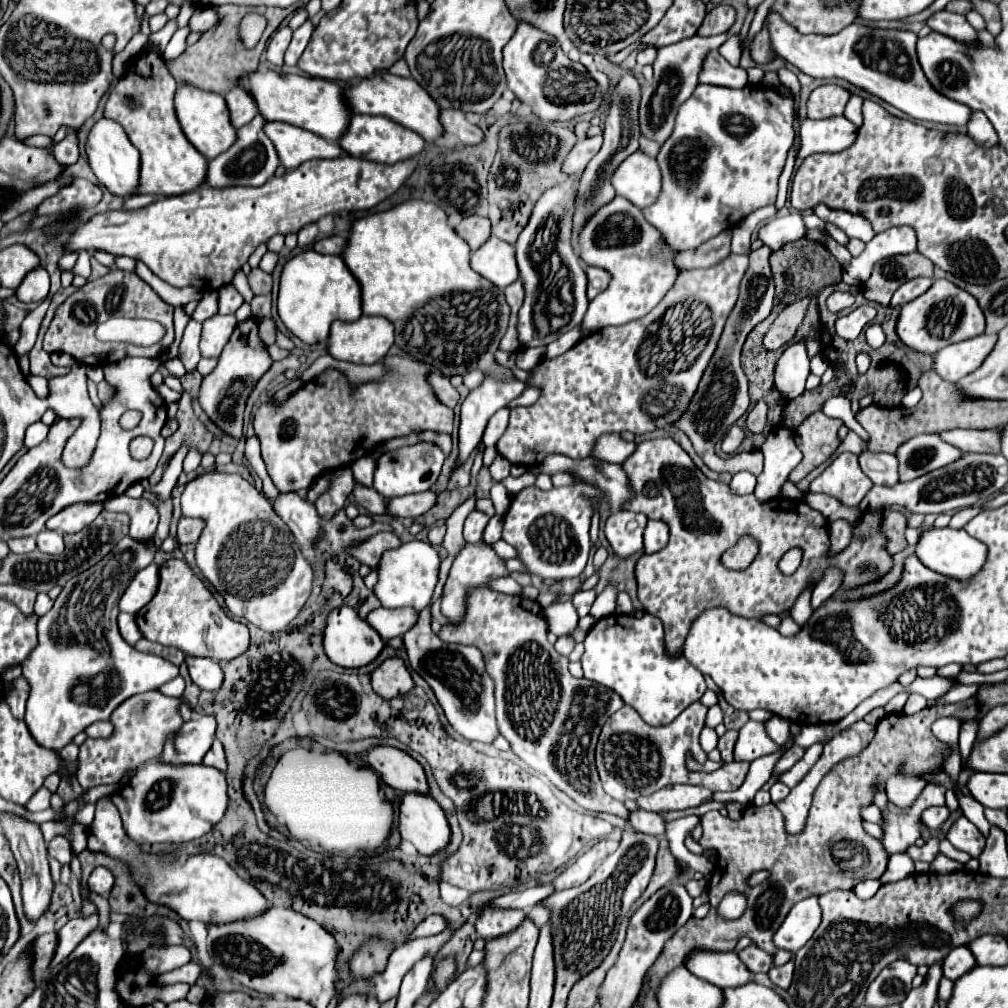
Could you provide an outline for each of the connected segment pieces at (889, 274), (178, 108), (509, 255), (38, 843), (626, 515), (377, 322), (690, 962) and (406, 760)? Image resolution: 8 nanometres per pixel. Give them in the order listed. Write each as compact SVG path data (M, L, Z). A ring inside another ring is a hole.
M918 251L884 259L874 267L870 279L862 283L862 295L868 301L890 305L892 293L902 283L916 277L932 277L932 271L934 271L934 265Z
M180 81L174 93L174 111L176 111L176 119L180 123L182 133L206 159L214 159L214 155L220 155L222 151L230 147L230 143L234 143L236 129L230 127L226 103L220 93L204 91L186 81Z
M490 237L482 247L472 251L470 267L498 289L504 289L518 279L514 247L496 237Z
M2 815L2 827L4 827L4 835L10 841L12 853L18 861L18 871L20 871L20 879L22 879L22 905L24 905L24 915L28 921L36 921L42 915L46 915L48 907L50 907L50 899L52 899L52 889L54 889L54 881L50 875L50 867L48 867L48 851L46 851L46 843L42 839L40 827L36 823L30 823L22 817L14 817L14 815Z
M618 511L606 521L606 539L618 557L628 557L642 549L642 533L646 527L646 517L642 513Z
M362 315L358 321L334 321L328 335L328 353L338 361L348 361L356 365L372 365L378 363L394 343L394 327L388 319L380 315Z
M696 949L686 957L684 967L690 969L690 973L696 977L710 981L720 989L746 985L752 979L750 971L746 971L734 951Z
M386 745L370 747L366 753L366 763L378 773L378 777L396 791L424 791L428 793L428 783L422 765L410 757L406 751Z

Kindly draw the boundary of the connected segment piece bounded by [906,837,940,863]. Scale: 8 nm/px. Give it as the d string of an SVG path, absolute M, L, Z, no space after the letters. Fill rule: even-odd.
M932 837L932 839L926 841L924 847L910 847L910 851L906 851L906 853L908 853L914 861L920 859L920 861L932 863L932 861L936 859L936 855L938 855L938 845L940 845L938 837Z

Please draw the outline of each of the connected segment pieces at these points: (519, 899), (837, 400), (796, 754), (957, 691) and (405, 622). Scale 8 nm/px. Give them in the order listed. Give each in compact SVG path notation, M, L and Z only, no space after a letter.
M542 883L530 889L522 889L522 891L510 891L498 899L494 899L492 903L498 907L512 907L512 909L522 909L522 911L530 911L534 905L538 905L540 901L544 901L546 897L550 897L554 893L554 883Z
M845 395L828 399L824 403L822 411L829 417L841 419L847 428L857 433L866 443L869 441L868 433L856 421L851 410L851 402Z
M794 745L792 749L788 749L784 755L782 755L782 759L776 763L776 767L774 767L774 775L776 773L784 773L784 771L788 771L788 769L792 769L792 765L796 763L796 761L800 761L802 759L802 755L804 755L804 747L800 747L800 745Z
M956 685L952 687L952 691L948 691L942 699L938 699L938 703L954 703L954 701L966 701L970 697L974 697L978 693L980 685Z
M400 607L400 609L376 609L368 615L366 619L376 631L378 635L388 641L396 635L404 635L408 629L414 627L414 623L418 621L418 611L412 607Z

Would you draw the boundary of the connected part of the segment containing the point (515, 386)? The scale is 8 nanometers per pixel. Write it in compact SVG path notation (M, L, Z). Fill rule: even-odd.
M484 375L480 387L472 389L462 403L460 413L460 463L476 449L486 429L488 419L512 399L524 391L524 383L518 379L498 379L494 375Z

